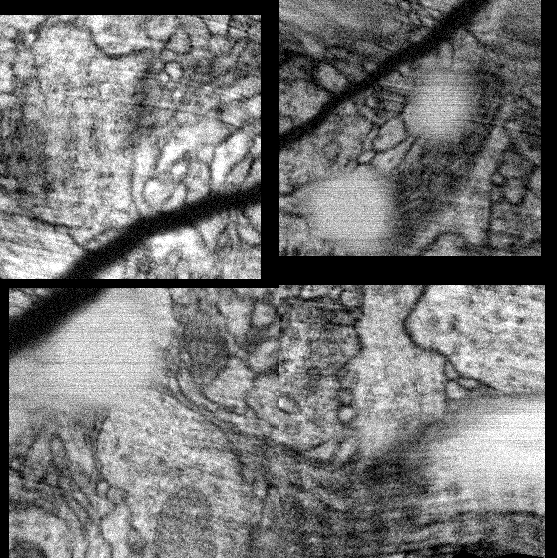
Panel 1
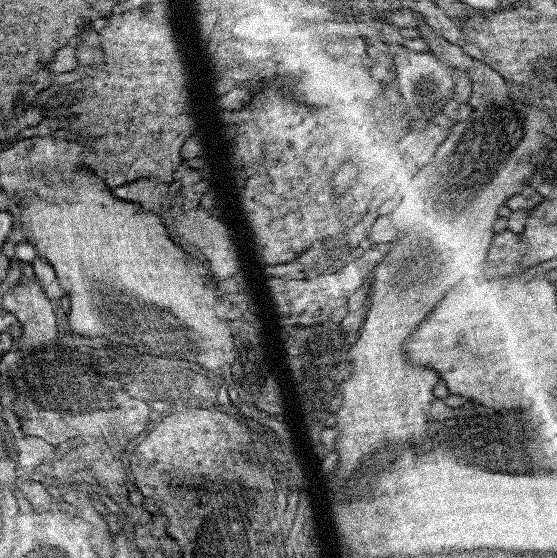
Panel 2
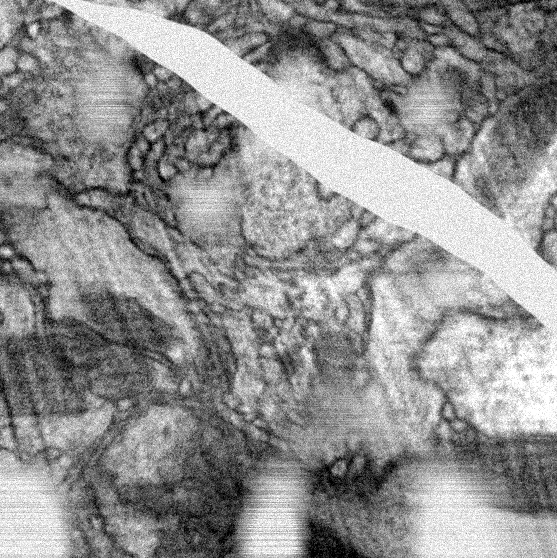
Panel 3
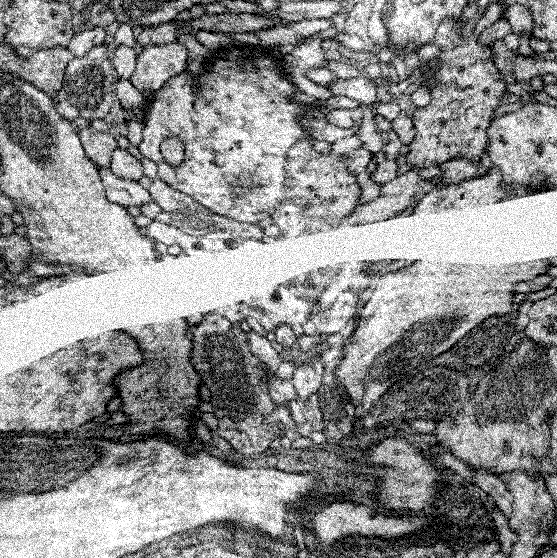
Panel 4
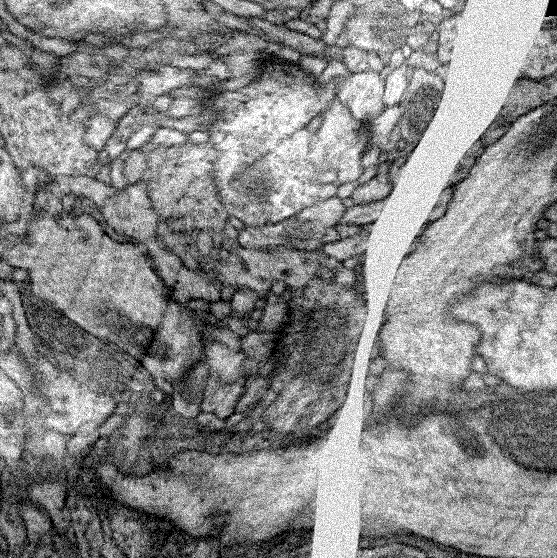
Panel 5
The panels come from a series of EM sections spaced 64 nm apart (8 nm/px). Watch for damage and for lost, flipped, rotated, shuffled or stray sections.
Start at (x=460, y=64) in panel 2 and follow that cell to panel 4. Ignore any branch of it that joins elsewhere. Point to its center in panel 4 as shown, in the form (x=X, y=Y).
(x=82, y=41)

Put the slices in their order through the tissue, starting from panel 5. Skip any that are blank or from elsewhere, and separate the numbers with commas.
5, 4, 3, 2, 1

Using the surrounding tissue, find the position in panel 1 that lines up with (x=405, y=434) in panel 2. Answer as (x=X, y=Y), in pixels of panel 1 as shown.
(x=426, y=411)

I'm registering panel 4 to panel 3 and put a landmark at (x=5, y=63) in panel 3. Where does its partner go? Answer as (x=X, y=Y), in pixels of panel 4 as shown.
(x=522, y=24)

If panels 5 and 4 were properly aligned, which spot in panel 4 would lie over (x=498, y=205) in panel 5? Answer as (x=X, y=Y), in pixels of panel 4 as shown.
(x=58, y=196)

